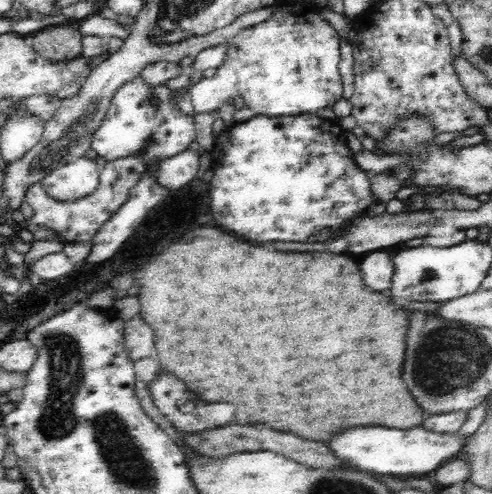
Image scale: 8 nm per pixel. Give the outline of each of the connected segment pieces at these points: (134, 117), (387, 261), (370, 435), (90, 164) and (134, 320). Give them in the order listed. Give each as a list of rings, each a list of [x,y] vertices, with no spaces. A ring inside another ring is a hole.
[[[140,74],[134,76],[132,81],[119,87],[113,95],[104,122],[92,136],[91,149],[107,162],[126,156],[141,156],[146,166],[184,152],[196,140],[195,114],[182,114],[172,95],[168,86],[152,88],[142,80]],[[154,100],[158,101],[158,106],[154,105]]]
[[[383,251],[366,252],[359,263],[365,285],[370,290],[382,292],[389,289],[395,273],[393,255]]]
[[[418,424],[410,430],[396,430],[396,428],[380,428],[380,426],[362,426],[352,428],[346,432],[336,434],[328,446],[332,452],[346,464],[378,472],[378,474],[410,474],[410,476],[428,474],[436,470],[440,464],[448,462],[452,456],[464,455],[464,446],[469,438],[453,433],[439,433],[429,431]]]
[[[86,156],[56,167],[42,180],[47,195],[54,200],[78,200],[94,192],[100,184],[100,173],[95,160]]]
[[[133,316],[125,322],[124,350],[128,351],[130,359],[134,362],[142,358],[156,358],[154,346],[154,332],[148,328],[148,324],[142,320],[142,316]]]

